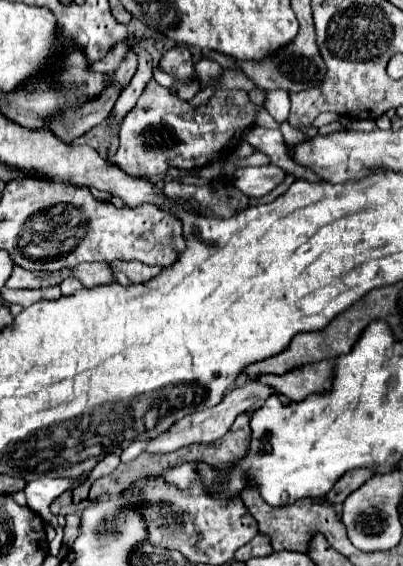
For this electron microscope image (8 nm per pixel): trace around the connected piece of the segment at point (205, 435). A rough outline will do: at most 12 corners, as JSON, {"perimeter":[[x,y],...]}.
{"perimeter":[[259,383],[235,387],[217,407],[179,419],[149,441],[147,453],[217,441],[239,413],[277,395]]}

